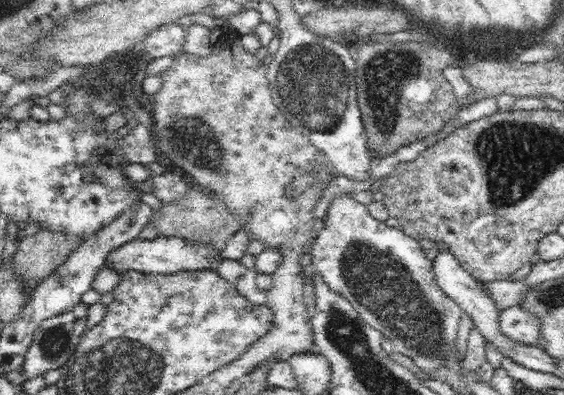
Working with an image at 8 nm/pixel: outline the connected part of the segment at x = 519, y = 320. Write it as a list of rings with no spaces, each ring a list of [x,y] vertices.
[[[515,305],[497,314],[497,329],[513,347],[537,345],[539,323],[533,315]]]

